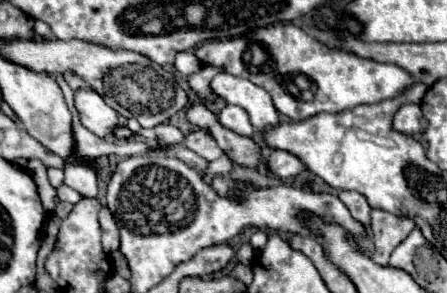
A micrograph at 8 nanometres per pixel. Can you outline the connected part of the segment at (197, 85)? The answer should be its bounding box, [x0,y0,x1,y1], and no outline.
[188,66,222,100]

